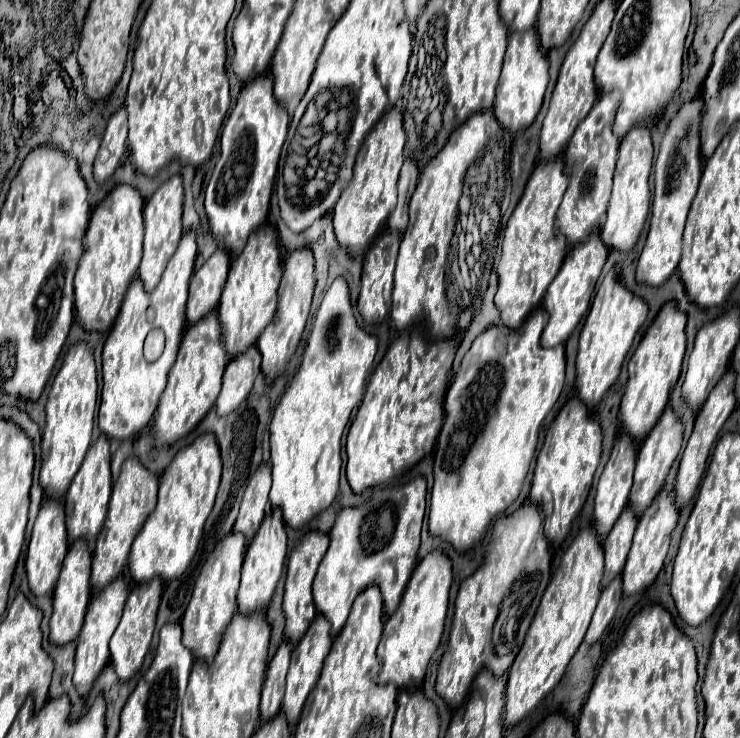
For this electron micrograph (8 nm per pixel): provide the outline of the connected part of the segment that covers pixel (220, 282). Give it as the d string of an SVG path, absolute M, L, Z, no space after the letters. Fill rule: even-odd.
M217 249L201 269L191 277L189 301L187 301L187 323L193 325L203 319L207 313L215 311L219 297L229 273L229 255L223 249Z

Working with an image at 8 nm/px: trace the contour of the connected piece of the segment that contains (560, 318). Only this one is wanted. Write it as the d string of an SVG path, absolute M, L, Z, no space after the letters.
M595 231L595 235L591 235L591 239L579 243L579 247L573 247L567 253L557 277L551 281L551 285L545 293L543 303L549 313L549 323L541 335L543 347L555 347L555 345L565 343L569 339L569 335L573 333L573 329L579 325L579 321L583 319L583 315L587 313L587 309L591 305L591 295L593 295L595 283L601 275L601 269L607 261L607 255L609 255L609 249L601 241L599 231Z

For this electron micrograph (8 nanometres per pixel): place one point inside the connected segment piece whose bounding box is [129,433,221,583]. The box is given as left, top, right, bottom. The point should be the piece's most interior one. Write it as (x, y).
(166, 545)

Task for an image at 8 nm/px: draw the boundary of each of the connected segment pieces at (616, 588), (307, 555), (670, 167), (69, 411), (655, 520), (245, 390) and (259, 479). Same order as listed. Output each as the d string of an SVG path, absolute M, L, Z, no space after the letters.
M621 577L615 579L615 583L611 583L609 587L603 589L601 593L601 599L597 603L597 609L595 609L595 615L593 615L593 621L587 629L587 639L585 643L593 645L605 631L605 627L611 623L615 611L617 611L617 605L621 601Z
M311 531L295 545L295 549L293 549L291 557L289 557L287 581L285 581L285 597L283 597L283 613L285 613L285 619L287 619L287 623L285 623L285 639L291 645L299 643L299 639L305 635L307 627L311 625L311 621L317 615L313 595L311 595L311 583L313 583L313 577L317 573L317 567L319 567L321 559L327 553L327 547L329 547L329 535L321 533L321 531Z
M697 97L679 109L679 113L671 119L665 131L661 151L655 163L655 193L653 193L653 205L651 205L651 213L653 213L651 227L649 227L649 235L641 251L641 257L637 261L639 283L659 287L671 277L671 273L679 265L685 219L687 219L691 201L697 193L701 171L703 171L703 155L699 149L701 117L703 117L703 101Z
M87 343L73 345L55 375L55 381L47 399L47 425L43 431L43 465L41 465L41 487L47 497L65 497L75 473L79 471L83 457L91 445L93 419L97 407L97 371L93 361L93 349Z
M663 489L655 497L651 507L639 519L639 525L637 525L637 531L633 537L633 545L631 545L631 551L627 557L627 565L623 569L623 593L627 597L649 587L663 567L663 561L665 561L665 555L669 549L669 541L671 541L669 537L671 537L671 531L675 529L677 517L679 517L679 511L673 505L673 497L675 497L673 489Z
M251 347L245 355L229 361L223 375L223 391L215 403L217 415L229 415L249 395L255 377L261 373L261 355L257 347Z
M265 463L251 477L247 491L245 491L245 497L241 501L239 517L237 517L235 527L233 527L233 531L245 535L247 543L251 543L251 539L255 537L255 533L257 533L257 529L265 517L265 505L267 505L269 489L271 489L271 465Z

